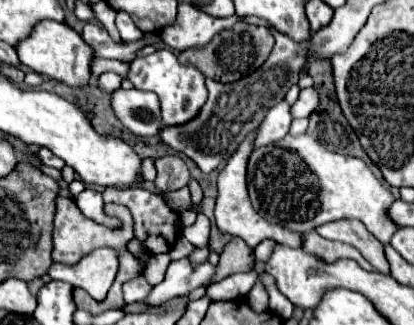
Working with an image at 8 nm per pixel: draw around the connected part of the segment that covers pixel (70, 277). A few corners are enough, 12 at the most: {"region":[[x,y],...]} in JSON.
{"region":[[102,248],[78,265],[52,263],[50,277],[104,299],[118,253]]}

